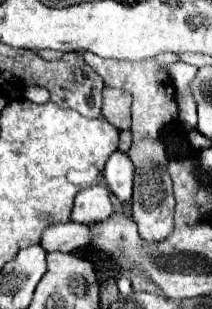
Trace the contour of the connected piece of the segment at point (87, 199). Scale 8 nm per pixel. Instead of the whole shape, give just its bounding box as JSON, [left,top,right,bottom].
[72,184,112,224]

